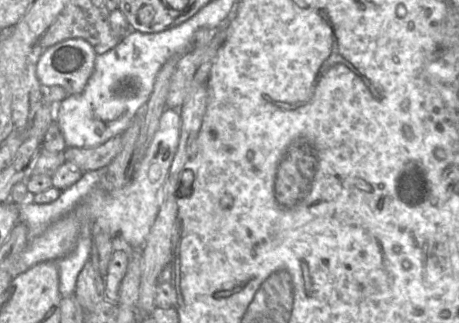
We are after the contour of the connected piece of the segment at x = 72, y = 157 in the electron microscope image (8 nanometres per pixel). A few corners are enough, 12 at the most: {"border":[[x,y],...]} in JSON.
{"border":[[122,135],[94,148],[67,147],[65,161],[82,172],[103,170]]}

